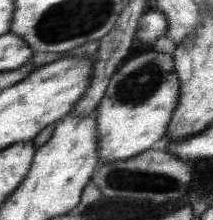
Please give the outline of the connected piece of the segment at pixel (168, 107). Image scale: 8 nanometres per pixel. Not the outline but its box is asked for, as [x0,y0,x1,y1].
[95,49,181,162]

